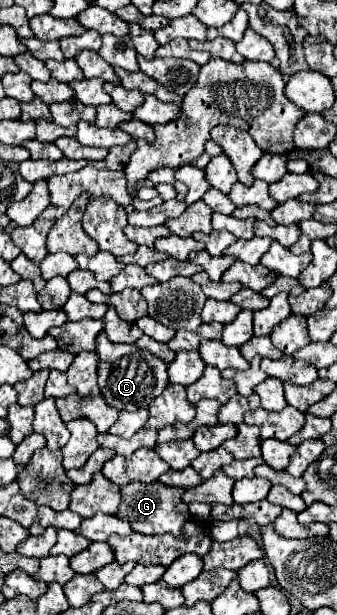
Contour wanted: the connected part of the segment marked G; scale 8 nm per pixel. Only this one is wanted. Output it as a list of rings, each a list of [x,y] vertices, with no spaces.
[[[160,481],[152,483],[128,483],[120,489],[122,493],[122,503],[118,507],[118,513],[122,519],[128,519],[132,523],[136,533],[144,535],[162,535],[162,533],[172,533],[180,537],[180,529],[186,521],[190,521],[188,505],[182,501],[184,489],[180,487],[168,487]]]

